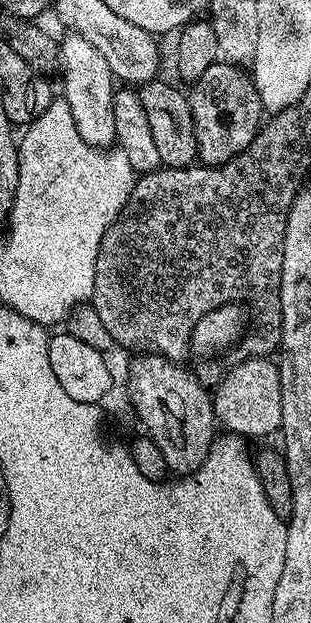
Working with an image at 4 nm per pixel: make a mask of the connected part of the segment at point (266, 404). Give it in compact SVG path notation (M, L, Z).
M244 357L232 372L225 374L211 392L217 424L245 440L276 435L282 425L282 389L278 386L278 369L268 357Z

